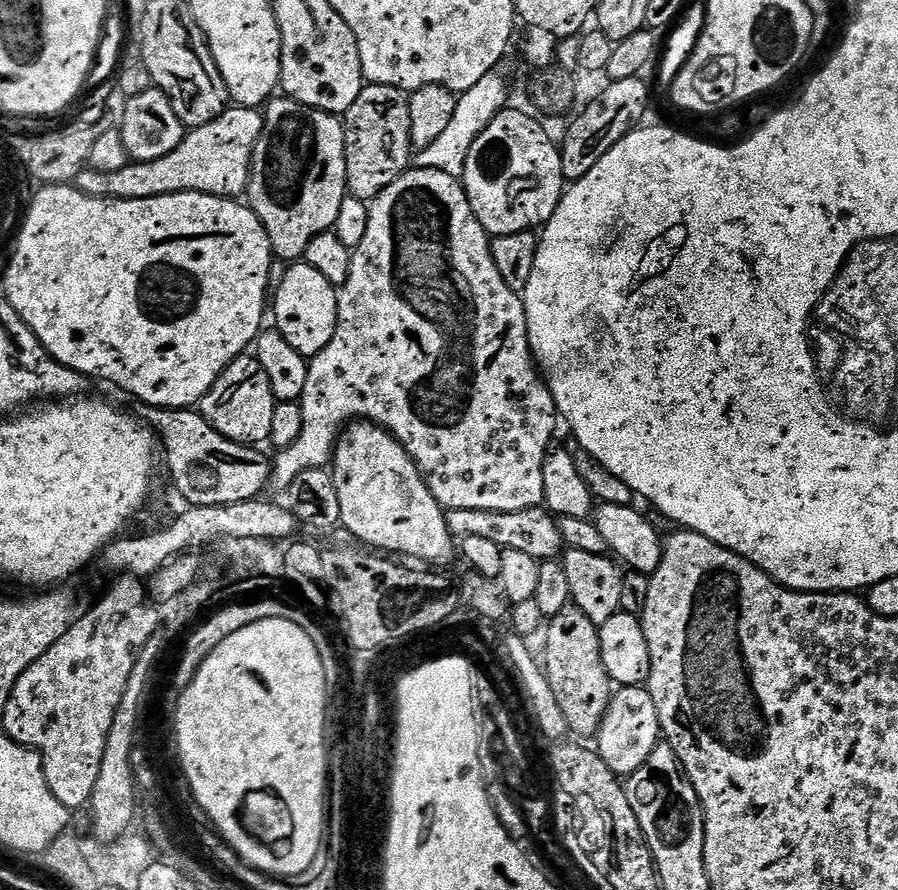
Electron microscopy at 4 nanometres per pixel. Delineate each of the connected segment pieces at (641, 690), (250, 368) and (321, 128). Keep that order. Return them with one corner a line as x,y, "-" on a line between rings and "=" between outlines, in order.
617,687
612,693
612,701
606,710
604,720
600,723
600,730
594,737
594,748
600,753
602,762
606,762
606,766
610,766
610,770
616,776
627,778
634,774
634,770
638,770
638,766
642,766
642,762
646,762
646,758
650,758
650,754
654,754
660,743
662,733
658,722
658,710
654,707
654,698
650,698
647,687
=
245,354
237,356
228,369
217,378
214,386
210,386
208,393
199,402
198,411
206,418
206,422
210,422
210,426
214,426
214,430
218,430
218,434
239,444
264,446
270,441
270,426
277,403
274,390
270,390
270,377
267,376
266,370
262,370
262,362
258,362
255,355
=
287,98
269,100
262,115
264,129
252,155
252,173
248,179
246,203
262,222
270,238
273,257
277,260
300,262
314,238
335,229
338,210
342,210
342,202
348,195
344,125
339,115

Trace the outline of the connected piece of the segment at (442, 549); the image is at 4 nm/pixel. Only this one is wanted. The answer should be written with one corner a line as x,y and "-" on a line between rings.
367,420
349,423
340,433
336,451
330,457
330,471
334,486
338,486
338,503
342,505
340,524
350,535
357,536
361,545
397,557
413,556
416,560
429,560
432,564
448,564
455,556
457,559
458,544
448,529
445,508
437,502
434,494
430,494
424,473
418,470
410,454
406,454
403,446
386,429
378,424
370,424

